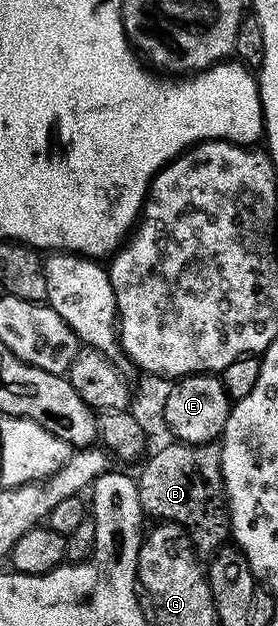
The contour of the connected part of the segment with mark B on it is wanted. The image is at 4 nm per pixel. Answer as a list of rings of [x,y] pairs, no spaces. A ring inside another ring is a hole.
[[[169,442],[159,452],[151,451],[141,465],[142,473],[136,476],[138,497],[143,513],[154,522],[178,524],[186,531],[195,549],[202,554],[213,554],[231,539],[230,514],[226,511],[222,486],[222,450],[217,443],[184,444]]]

